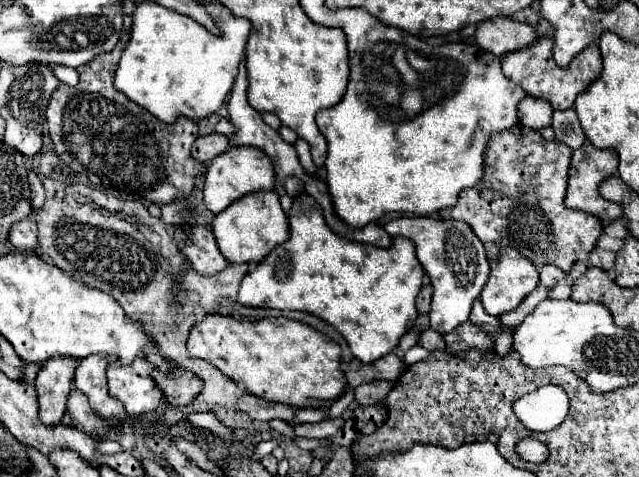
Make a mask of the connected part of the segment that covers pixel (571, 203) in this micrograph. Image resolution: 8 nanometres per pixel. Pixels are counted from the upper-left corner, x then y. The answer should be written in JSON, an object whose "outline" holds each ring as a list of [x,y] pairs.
{"outline":[[[585,141],[579,149],[573,151],[571,157],[571,165],[569,165],[569,185],[567,185],[567,197],[565,197],[565,205],[569,209],[579,209],[585,213],[591,213],[595,217],[599,217],[603,223],[609,223],[613,219],[621,219],[623,217],[623,207],[619,203],[607,201],[599,195],[599,183],[603,179],[607,179],[609,175],[617,173],[617,153],[613,149],[599,149],[593,147],[589,141]]]}

